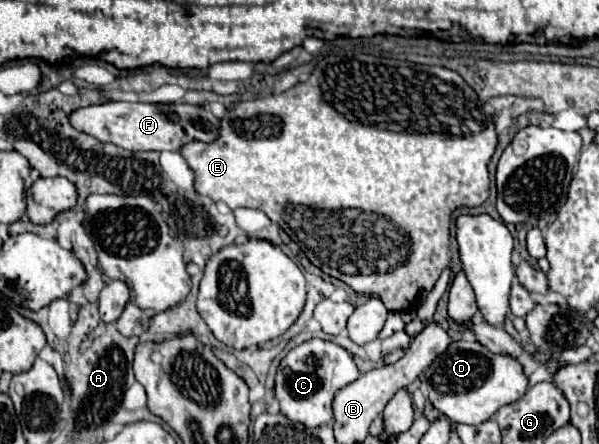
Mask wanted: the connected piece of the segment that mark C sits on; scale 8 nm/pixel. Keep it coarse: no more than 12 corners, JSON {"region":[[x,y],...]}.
{"region":[[311,338],[275,376],[281,414],[307,428],[333,420],[337,390],[355,382],[351,354]]}

